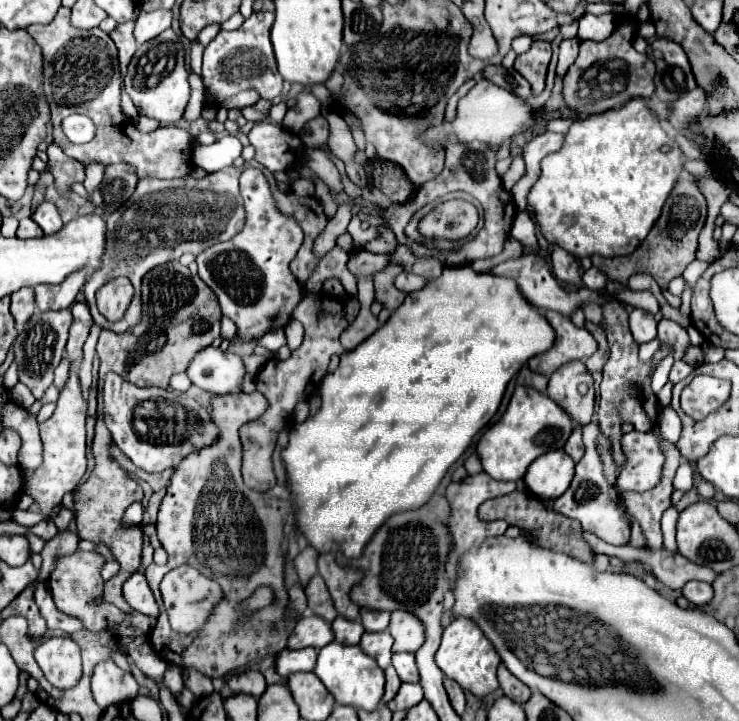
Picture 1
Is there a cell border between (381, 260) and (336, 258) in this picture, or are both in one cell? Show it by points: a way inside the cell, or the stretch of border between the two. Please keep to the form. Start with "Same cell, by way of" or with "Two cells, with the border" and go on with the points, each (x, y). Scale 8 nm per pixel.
Two cells, with the border (351, 257), (348, 262), (348, 268), (349, 271), (351, 271), (351, 273), (354, 273), (356, 276)

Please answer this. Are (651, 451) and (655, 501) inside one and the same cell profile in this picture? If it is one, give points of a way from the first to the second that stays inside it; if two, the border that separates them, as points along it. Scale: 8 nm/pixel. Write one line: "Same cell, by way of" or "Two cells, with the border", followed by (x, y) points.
Two cells, with the border (622, 496), (624, 492), (645, 494), (658, 487), (666, 463), (665, 452), (662, 448), (663, 441)

